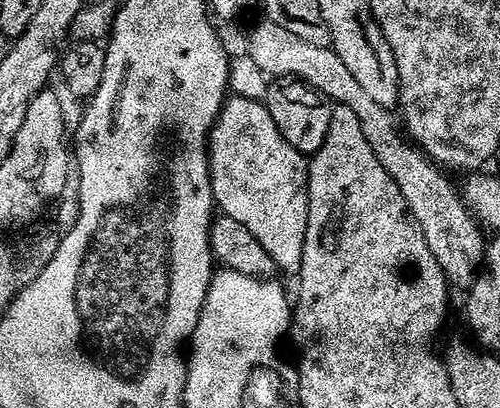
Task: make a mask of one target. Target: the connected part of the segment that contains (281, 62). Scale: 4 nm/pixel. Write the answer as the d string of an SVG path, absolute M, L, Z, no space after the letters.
M259 19L250 33L248 55L254 60L256 67L260 67L271 78L298 77L301 81L307 81L318 92L326 94L331 102L348 107L356 114L364 131L364 139L368 139L368 147L372 147L384 169L400 187L406 200L406 208L410 210L410 216L418 222L424 235L424 243L428 243L432 255L436 255L436 263L440 263L440 267L446 272L447 282L463 287L473 285L484 265L483 230L462 202L461 192L456 185L445 177L447 174L413 140L408 139L400 128L399 118L391 110L380 107L380 103L375 103L360 88L360 83L348 72L348 67L344 67L340 55L336 55L336 51L329 45L308 43L292 35L292 31L265 19Z

